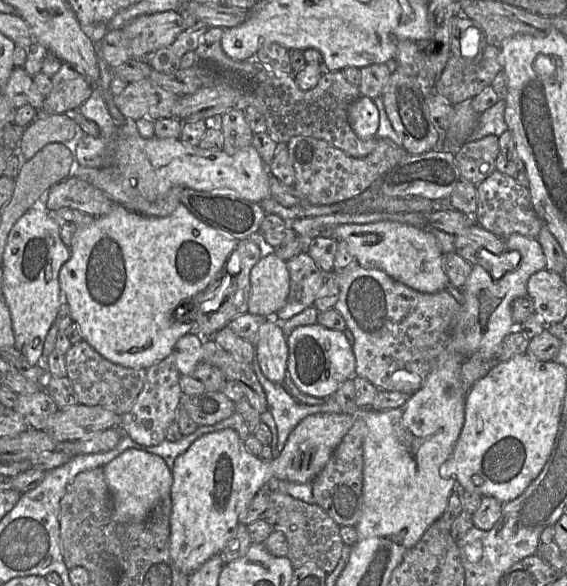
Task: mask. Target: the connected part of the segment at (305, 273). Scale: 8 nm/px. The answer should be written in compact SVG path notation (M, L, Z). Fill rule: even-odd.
M302 251L289 259L286 266L290 277L289 294L285 305L274 316L283 321L314 304L326 276L308 252Z

